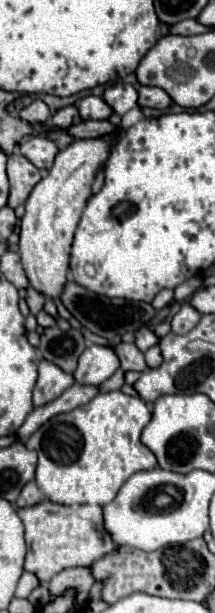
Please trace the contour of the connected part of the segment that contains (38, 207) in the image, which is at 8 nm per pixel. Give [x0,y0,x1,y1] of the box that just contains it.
[19,132,117,298]

